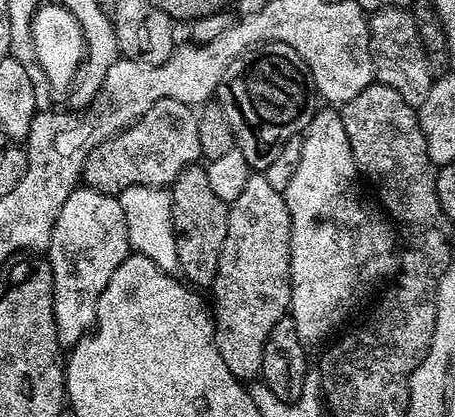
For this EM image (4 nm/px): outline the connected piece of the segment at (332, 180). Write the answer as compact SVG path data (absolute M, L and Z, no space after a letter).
M323 109L316 110L314 117L311 118L311 124L309 124L306 131L303 132L301 161L297 165L297 173L293 173L293 181L289 181L285 192L289 217L291 218L291 306L289 308L289 314L292 321L297 325L297 337L301 337L301 341L304 345L312 345L311 343L321 342L322 339L386 277L387 274L390 276L397 267L396 232L393 230L392 224L385 218L384 212L380 210L374 202L371 204L370 201L363 196L362 189L359 188L361 179L357 174L357 168L353 161L349 137L345 137L345 125L343 124L342 114L335 109L327 110L331 111L323 111Z

